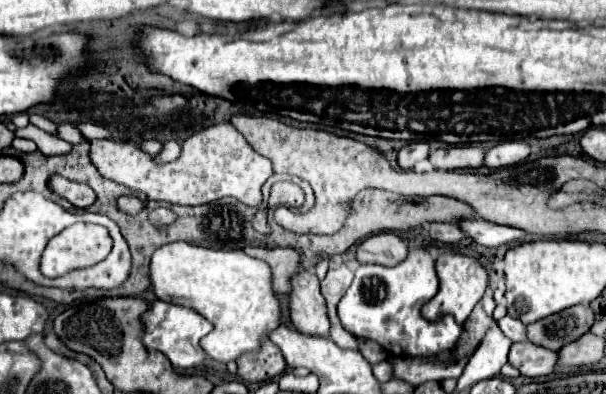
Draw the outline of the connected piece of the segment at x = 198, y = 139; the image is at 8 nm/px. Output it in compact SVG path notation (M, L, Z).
M229 122L211 124L183 142L183 150L177 160L159 164L155 156L141 150L141 140L91 140L91 158L99 158L99 174L123 184L131 190L145 192L149 200L163 200L169 204L203 205L233 196L239 202L260 206L261 186L273 176L273 164L257 154L247 140Z

